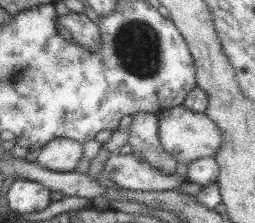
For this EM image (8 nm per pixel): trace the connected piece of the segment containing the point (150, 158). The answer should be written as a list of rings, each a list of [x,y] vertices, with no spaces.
[[[140,111],[134,113],[129,126],[128,143],[132,146],[133,156],[151,164],[164,174],[174,174],[181,166],[167,151],[159,139],[159,118],[155,113]]]

